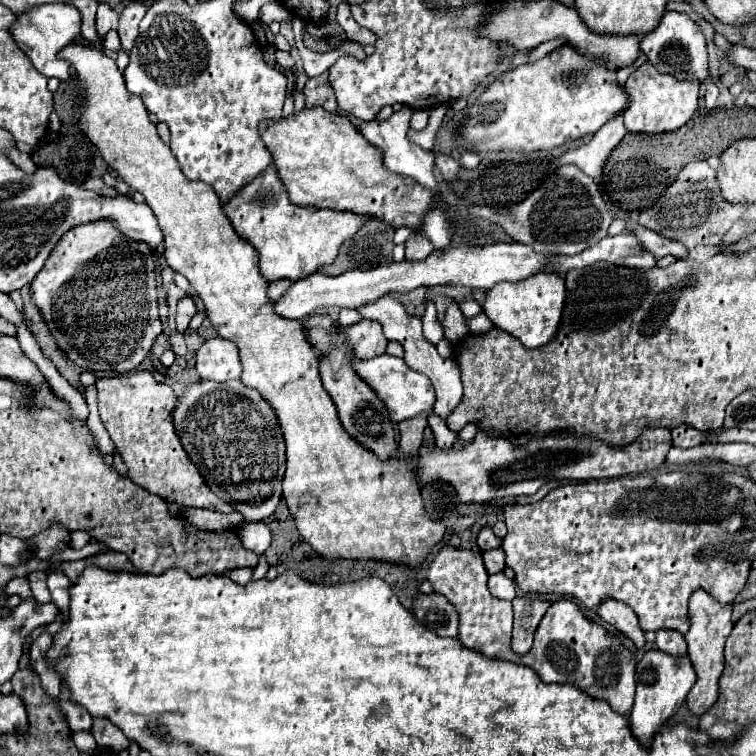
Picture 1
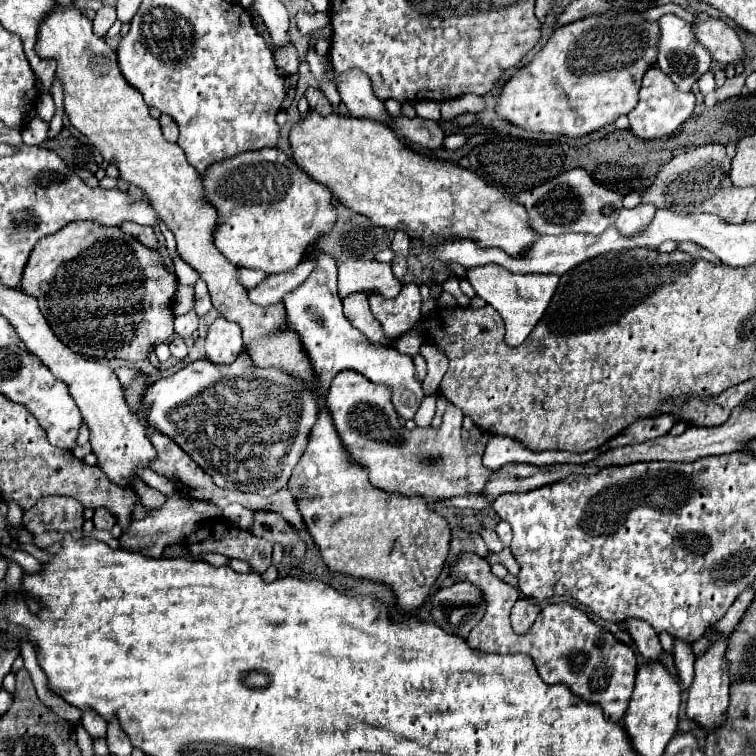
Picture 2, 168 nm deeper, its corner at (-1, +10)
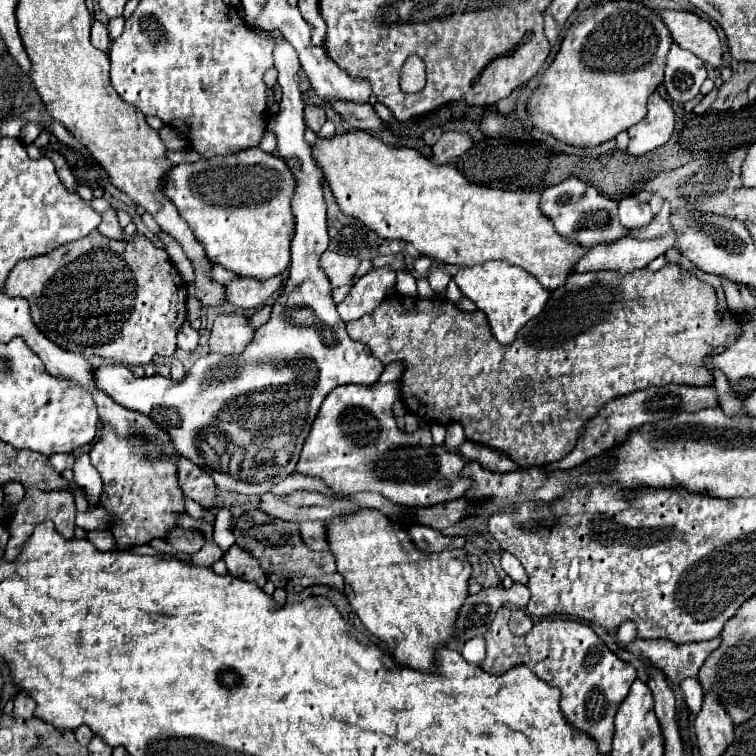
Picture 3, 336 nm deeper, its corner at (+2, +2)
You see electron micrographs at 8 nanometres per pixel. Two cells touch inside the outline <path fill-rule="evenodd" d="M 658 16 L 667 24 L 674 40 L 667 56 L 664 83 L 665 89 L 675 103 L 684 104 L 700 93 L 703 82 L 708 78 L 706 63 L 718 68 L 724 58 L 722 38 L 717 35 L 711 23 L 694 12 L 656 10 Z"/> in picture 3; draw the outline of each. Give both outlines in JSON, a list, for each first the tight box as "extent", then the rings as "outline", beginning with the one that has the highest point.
[{"extent":[656,10,724,68],"outline":[[[656,10],[667,24],[674,44],[694,53],[705,64],[718,68],[724,58],[722,38],[717,35],[711,23],[694,12]]]},{"extent":[663,45,707,104],"outline":[[[679,45],[670,46],[663,85],[672,101],[684,104],[693,99],[707,78],[706,64],[699,57]]]}]

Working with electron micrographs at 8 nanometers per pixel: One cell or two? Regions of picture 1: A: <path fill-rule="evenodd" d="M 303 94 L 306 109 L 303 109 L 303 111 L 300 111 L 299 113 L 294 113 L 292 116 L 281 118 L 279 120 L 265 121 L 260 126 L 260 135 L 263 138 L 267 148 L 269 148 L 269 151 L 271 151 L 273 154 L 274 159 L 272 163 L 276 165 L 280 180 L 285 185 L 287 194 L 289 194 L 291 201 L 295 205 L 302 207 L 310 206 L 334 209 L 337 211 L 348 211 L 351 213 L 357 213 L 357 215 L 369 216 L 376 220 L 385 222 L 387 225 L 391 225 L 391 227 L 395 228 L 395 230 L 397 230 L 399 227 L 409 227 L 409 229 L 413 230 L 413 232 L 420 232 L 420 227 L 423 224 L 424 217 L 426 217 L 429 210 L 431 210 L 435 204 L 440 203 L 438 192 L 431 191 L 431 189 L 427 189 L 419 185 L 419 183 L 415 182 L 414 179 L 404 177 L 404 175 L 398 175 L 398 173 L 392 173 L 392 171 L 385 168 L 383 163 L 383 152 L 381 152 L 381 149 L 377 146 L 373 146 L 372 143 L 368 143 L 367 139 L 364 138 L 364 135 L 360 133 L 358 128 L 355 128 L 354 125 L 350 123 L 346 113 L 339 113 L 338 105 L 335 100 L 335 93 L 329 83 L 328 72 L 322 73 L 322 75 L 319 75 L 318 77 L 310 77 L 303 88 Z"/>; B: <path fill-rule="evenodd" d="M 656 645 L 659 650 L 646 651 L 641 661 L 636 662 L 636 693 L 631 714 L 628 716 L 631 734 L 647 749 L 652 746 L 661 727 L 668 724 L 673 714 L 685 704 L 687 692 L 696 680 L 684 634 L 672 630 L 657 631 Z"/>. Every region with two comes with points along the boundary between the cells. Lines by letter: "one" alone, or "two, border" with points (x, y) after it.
A: two, border (306, 108), (322, 106), (328, 112), (338, 113)
B: two, border (659, 650), (663, 650), (673, 657), (687, 656)

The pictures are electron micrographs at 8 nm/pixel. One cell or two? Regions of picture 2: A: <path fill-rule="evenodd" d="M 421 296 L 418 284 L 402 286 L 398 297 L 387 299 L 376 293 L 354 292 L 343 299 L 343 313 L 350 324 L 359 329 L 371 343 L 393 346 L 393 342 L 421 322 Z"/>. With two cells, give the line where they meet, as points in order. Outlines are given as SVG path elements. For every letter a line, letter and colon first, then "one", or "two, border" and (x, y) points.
A: two, border (370, 295), (370, 312), (383, 334), (393, 341)

